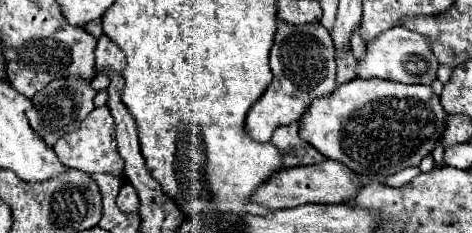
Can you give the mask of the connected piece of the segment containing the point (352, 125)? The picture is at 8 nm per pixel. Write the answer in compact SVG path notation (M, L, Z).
M361 80L339 84L333 94L319 98L301 118L301 136L311 142L323 156L339 160L357 174L365 176L389 176L407 166L419 166L419 162L433 152L447 128L447 112L443 110L439 96L425 84L399 84L391 80Z

